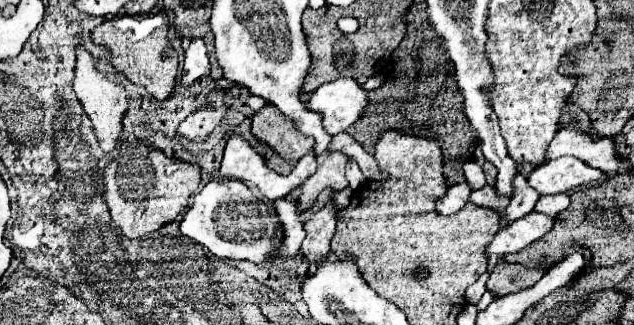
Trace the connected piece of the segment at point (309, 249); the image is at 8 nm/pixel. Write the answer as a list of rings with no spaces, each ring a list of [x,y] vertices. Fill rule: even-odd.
[[[330,202],[305,223],[307,235],[303,239],[301,251],[309,263],[321,263],[327,259],[329,243],[331,243],[333,231],[336,229],[336,222],[337,215]]]

